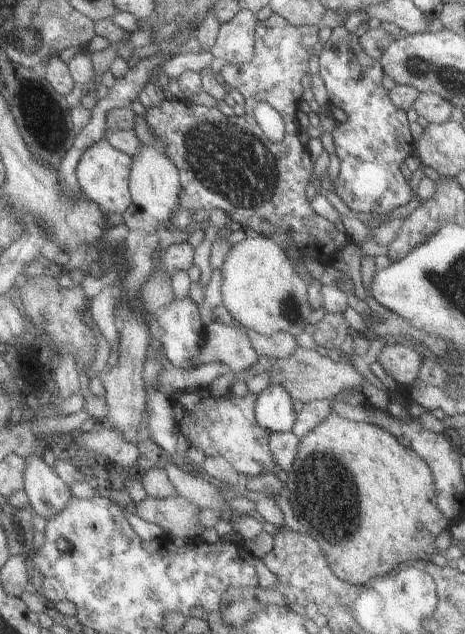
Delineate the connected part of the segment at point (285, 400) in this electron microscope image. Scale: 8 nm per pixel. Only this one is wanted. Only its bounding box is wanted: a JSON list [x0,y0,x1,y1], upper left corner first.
[257,386,299,432]

